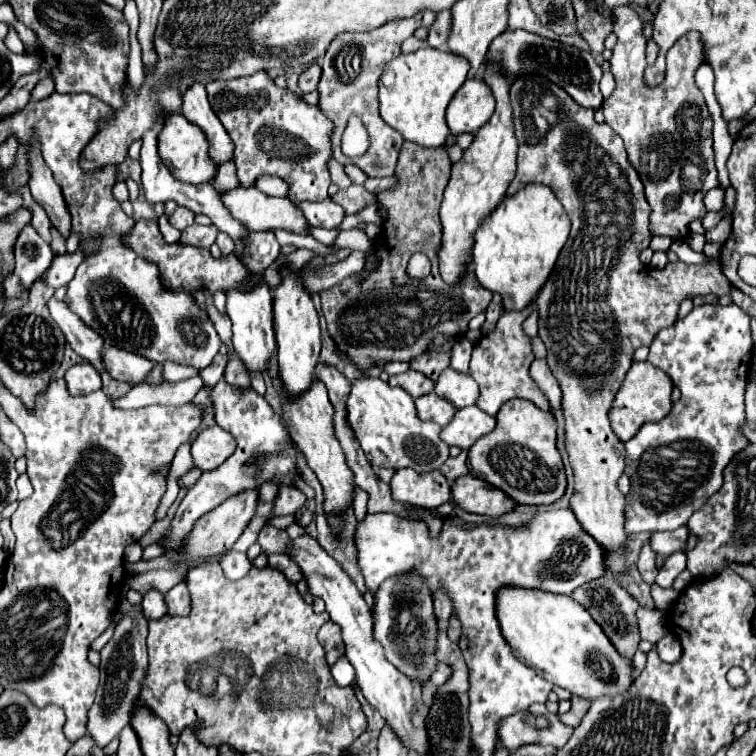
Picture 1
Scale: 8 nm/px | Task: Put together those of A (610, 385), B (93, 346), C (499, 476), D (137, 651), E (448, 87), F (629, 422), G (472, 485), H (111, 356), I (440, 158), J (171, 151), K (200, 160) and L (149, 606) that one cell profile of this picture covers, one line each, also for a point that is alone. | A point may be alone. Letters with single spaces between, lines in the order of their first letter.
A
B
C
D
E
F
G
H
I
J K
L

